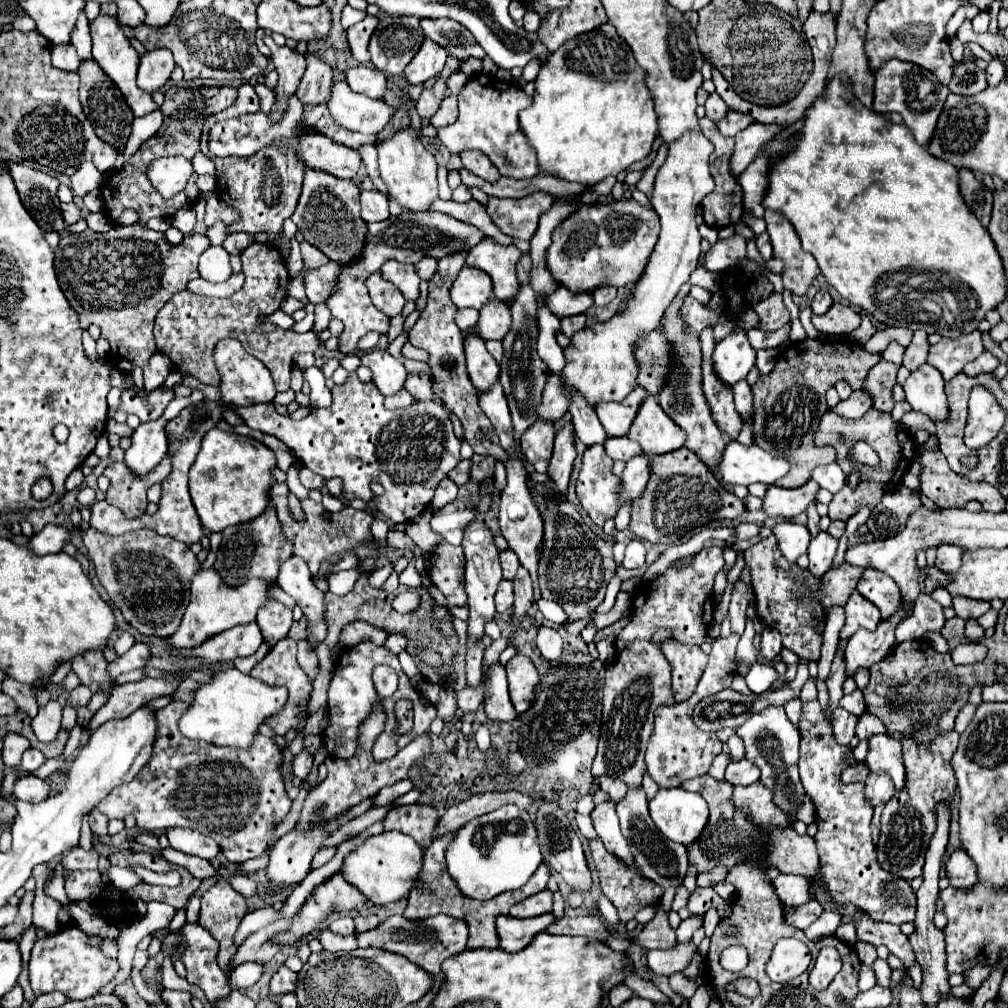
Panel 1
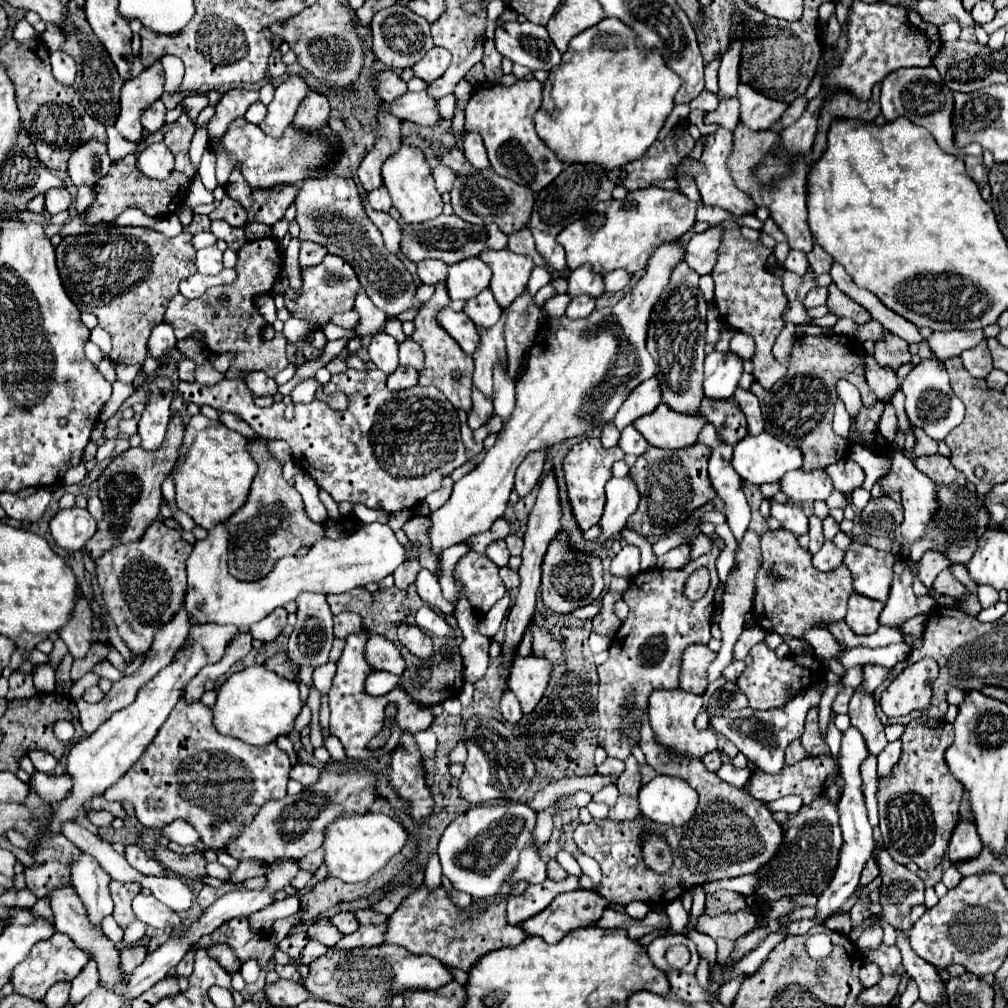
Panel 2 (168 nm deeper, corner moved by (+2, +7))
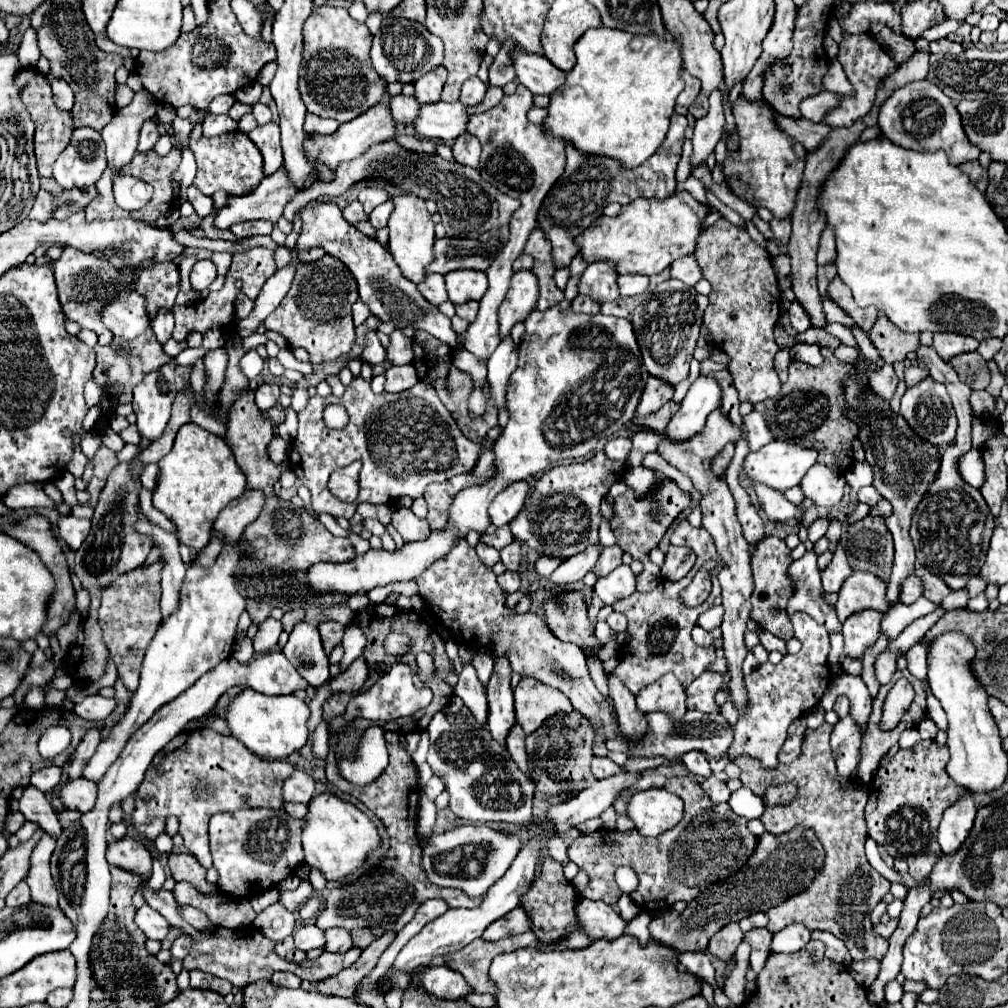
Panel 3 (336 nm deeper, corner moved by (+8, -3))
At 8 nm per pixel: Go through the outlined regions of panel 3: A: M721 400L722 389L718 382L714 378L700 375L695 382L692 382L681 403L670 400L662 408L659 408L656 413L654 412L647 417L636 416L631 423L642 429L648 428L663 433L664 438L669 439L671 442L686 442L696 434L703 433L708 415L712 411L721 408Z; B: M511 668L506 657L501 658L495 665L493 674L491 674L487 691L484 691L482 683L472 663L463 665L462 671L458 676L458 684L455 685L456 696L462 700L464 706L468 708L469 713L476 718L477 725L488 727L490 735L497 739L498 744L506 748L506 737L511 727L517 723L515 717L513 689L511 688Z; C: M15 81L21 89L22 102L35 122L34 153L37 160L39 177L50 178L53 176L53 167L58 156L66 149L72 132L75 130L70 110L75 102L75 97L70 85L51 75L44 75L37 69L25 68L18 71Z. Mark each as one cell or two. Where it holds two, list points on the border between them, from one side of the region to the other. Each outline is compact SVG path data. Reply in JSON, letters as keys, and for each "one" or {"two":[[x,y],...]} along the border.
{"A":{"two":[[681,403],[667,422],[663,432]]},"B":{"two":[[487,691],[487,709],[487,726]]},"C":{"two":[[47,75],[54,105],[58,109],[69,113]]}}

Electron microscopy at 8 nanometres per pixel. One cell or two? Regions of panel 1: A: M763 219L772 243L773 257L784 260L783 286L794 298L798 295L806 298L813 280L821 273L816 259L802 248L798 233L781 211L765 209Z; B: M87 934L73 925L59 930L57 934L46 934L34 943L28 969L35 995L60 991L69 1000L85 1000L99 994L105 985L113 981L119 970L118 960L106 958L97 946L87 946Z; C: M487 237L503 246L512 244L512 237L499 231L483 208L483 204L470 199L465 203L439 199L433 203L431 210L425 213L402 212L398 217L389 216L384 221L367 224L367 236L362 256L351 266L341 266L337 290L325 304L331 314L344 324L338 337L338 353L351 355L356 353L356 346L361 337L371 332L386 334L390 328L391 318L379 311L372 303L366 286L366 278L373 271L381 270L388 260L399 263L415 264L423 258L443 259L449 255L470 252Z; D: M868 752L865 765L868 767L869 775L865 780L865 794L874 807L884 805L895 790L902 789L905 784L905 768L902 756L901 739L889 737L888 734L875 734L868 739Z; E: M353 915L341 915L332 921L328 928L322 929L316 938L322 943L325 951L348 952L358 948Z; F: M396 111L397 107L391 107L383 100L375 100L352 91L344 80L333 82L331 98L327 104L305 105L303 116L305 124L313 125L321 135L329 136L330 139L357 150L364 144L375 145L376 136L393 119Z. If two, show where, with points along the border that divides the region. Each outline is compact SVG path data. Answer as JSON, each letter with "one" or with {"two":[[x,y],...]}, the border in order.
{"A":"one","B":"one","C":{"two":[[431,210],[436,209],[465,221],[479,228],[487,236]]},"D":{"two":[[869,770],[884,770],[889,775],[895,789]]},"E":{"two":[[327,929],[336,934],[354,935]]},"F":{"two":[[327,104],[331,115],[337,122],[351,130],[375,136]]}}

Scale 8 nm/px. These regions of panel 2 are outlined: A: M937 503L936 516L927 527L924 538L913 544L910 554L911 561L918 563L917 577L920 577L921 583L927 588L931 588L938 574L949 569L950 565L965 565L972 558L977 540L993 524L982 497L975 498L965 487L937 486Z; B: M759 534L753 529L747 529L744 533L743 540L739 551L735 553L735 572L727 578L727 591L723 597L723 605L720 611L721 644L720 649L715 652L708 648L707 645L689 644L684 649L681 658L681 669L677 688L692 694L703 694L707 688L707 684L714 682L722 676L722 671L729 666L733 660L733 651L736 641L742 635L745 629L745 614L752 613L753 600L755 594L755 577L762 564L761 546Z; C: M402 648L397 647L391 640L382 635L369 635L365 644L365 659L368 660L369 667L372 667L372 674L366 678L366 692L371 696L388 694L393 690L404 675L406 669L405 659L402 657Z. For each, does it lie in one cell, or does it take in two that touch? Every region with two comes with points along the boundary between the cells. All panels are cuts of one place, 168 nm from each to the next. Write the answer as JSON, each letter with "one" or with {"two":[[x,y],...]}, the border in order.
{"A":{"two":[[918,563],[920,557],[928,549],[933,548],[938,549],[952,564]]},"B":{"two":[[717,652],[706,670],[707,683]]},"C":{"two":[[373,671],[378,669],[387,670],[401,678]]}}

